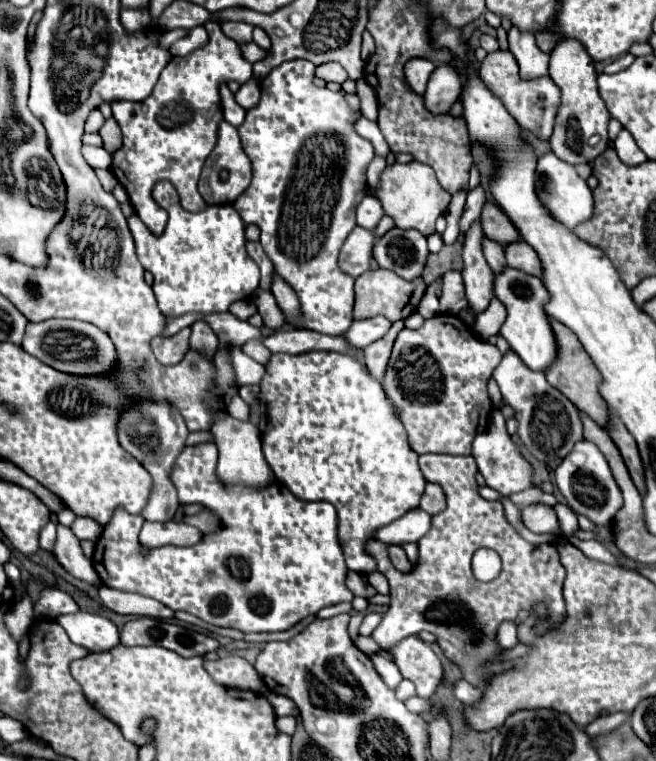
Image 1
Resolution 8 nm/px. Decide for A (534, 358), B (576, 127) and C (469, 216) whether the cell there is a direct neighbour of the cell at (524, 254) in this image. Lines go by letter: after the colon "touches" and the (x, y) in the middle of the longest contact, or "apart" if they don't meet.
A: touches (523, 271)
B: apart
C: apart

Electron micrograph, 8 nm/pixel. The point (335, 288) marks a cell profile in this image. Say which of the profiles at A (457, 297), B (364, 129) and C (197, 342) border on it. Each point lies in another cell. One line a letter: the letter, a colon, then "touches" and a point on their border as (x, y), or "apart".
A: apart
B: touches (363, 136)
C: touches (211, 329)

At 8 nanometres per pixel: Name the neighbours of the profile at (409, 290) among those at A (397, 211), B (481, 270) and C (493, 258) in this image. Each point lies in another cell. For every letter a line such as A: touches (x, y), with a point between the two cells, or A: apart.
A: apart
B: apart
C: apart

